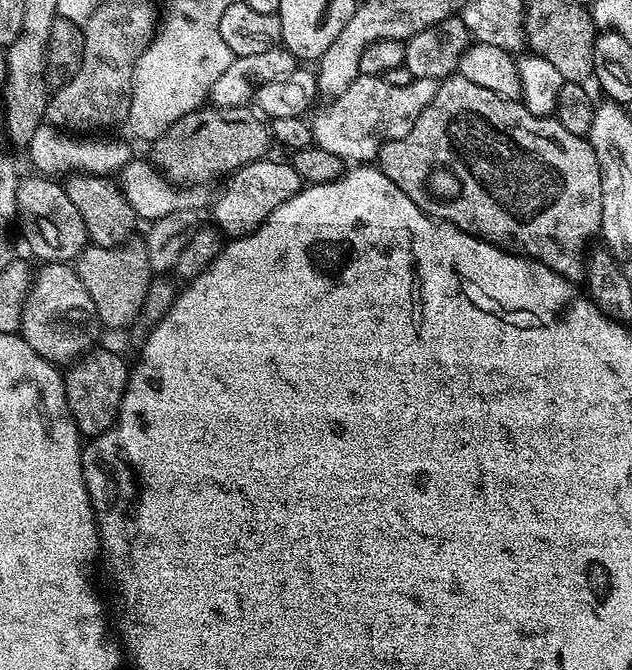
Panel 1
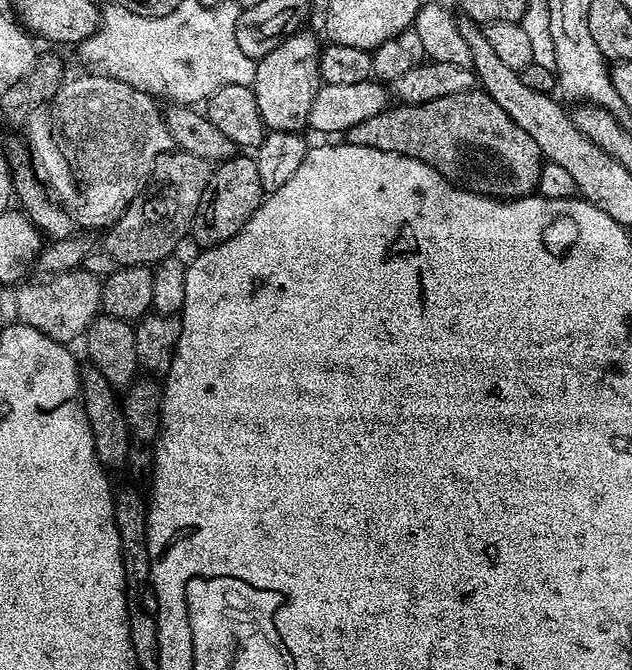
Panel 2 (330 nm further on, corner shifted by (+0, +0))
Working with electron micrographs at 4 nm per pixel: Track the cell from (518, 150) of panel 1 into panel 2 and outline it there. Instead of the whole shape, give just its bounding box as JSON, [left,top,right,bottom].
[346,90,542,198]

